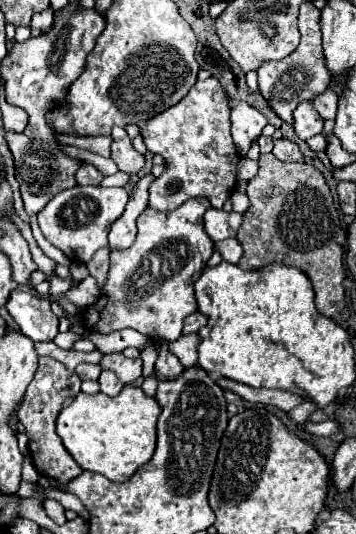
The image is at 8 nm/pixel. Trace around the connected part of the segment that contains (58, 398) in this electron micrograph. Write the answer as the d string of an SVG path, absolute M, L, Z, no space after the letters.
M39 357L39 369L27 387L23 405L19 407L19 419L29 437L29 455L33 465L37 467L41 475L63 481L63 483L77 477L81 469L77 461L71 457L71 453L67 453L63 441L59 441L59 435L55 433L55 423L51 423L51 419L55 419L63 407L71 405L71 401L77 397L79 391L81 391L81 379L77 373L69 371L63 363L55 359Z

